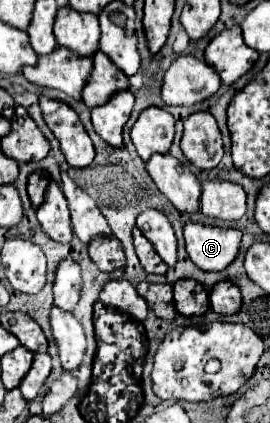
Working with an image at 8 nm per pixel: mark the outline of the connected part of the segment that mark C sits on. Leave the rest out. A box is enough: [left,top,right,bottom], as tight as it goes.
[185,224,241,272]

